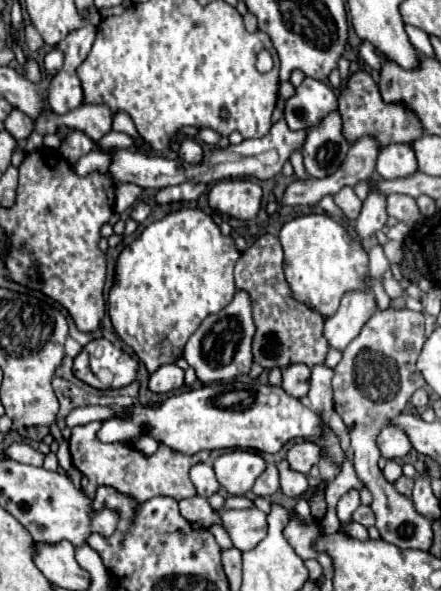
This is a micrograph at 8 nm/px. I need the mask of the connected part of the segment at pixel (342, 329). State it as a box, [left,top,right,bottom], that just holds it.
[325,290,375,350]

